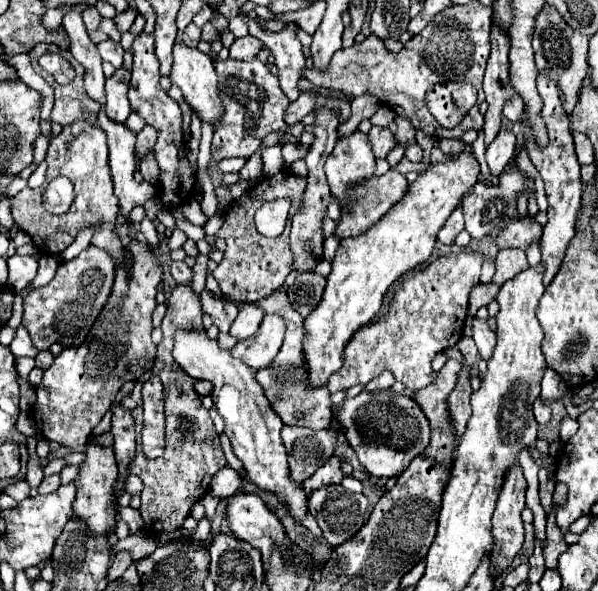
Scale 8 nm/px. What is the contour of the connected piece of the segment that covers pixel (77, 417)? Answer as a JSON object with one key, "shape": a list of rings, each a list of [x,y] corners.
{"shape":[[[132,239],[126,247],[126,259],[116,267],[112,293],[94,321],[86,341],[80,347],[64,349],[44,371],[42,383],[36,387],[36,403],[32,417],[38,431],[64,447],[86,445],[92,429],[102,421],[104,413],[116,399],[120,387],[136,381],[152,369],[156,345],[150,339],[152,311],[156,307],[156,291],[162,283],[162,263],[158,251],[148,243]]]}

